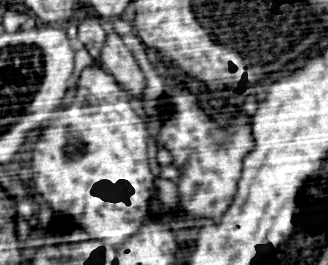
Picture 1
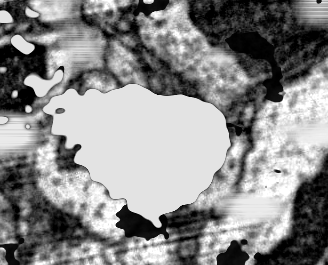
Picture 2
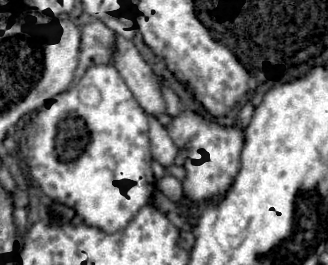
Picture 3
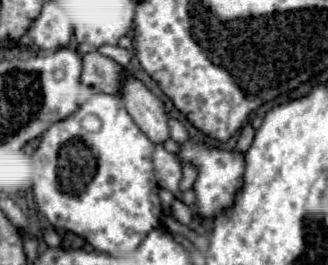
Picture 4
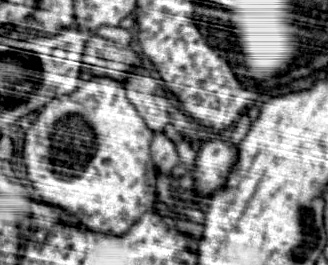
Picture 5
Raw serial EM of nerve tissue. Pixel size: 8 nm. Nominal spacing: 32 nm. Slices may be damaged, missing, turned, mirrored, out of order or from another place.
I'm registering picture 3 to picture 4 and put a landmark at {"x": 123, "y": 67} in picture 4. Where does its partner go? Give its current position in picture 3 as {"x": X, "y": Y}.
{"x": 124, "y": 41}

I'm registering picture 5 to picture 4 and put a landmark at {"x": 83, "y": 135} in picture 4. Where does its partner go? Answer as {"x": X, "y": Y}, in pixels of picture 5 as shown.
{"x": 81, "y": 116}

